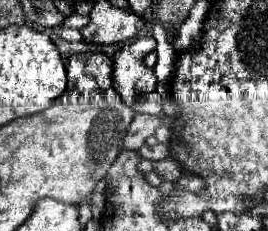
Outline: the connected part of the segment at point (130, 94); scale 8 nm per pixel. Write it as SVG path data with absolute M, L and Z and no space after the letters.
M138 37L134 43L124 43L114 55L112 55L112 85L124 99L128 107L134 105L136 99L142 99L144 95L156 91L158 79L152 69L144 65L144 57L156 49L154 37Z

